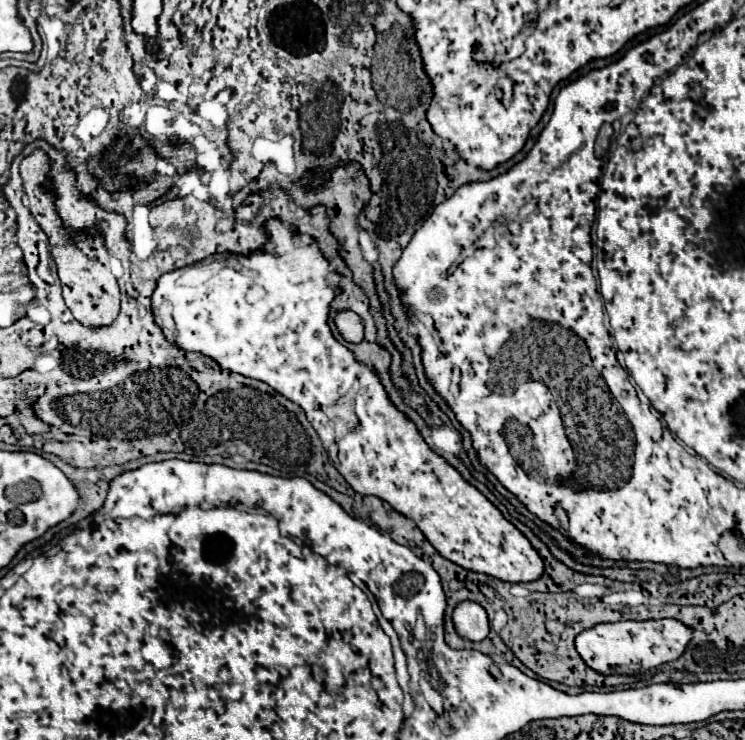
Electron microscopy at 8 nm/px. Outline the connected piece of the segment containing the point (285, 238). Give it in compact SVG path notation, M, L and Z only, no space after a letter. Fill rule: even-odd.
M270 218L264 228L268 234L264 246L250 254L220 254L216 260L222 258L224 262L220 262L222 266L216 270L214 264L190 264L158 278L152 294L152 312L166 340L186 352L200 352L212 358L222 370L266 382L306 412L306 418L322 438L324 448L328 448L334 440L334 422L330 416L322 416L320 410L352 392L358 426L338 440L336 470L358 494L372 494L386 500L394 510L408 516L444 558L466 570L482 572L504 582L534 582L542 578L544 560L528 538L512 522L508 522L478 488L468 484L454 466L450 466L424 442L416 424L390 402L382 380L376 380L376 376L368 372L372 366L360 364L356 356L332 336L328 314L330 302L338 294L342 276L326 260L316 238L290 224L282 224L276 218Z

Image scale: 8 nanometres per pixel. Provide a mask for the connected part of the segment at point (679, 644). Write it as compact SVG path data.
M660 618L660 620L620 620L608 624L596 624L580 632L580 656L588 668L598 674L612 674L616 668L626 668L630 664L638 664L644 670L656 668L660 664L678 660L688 642L692 640L694 630L680 620Z

